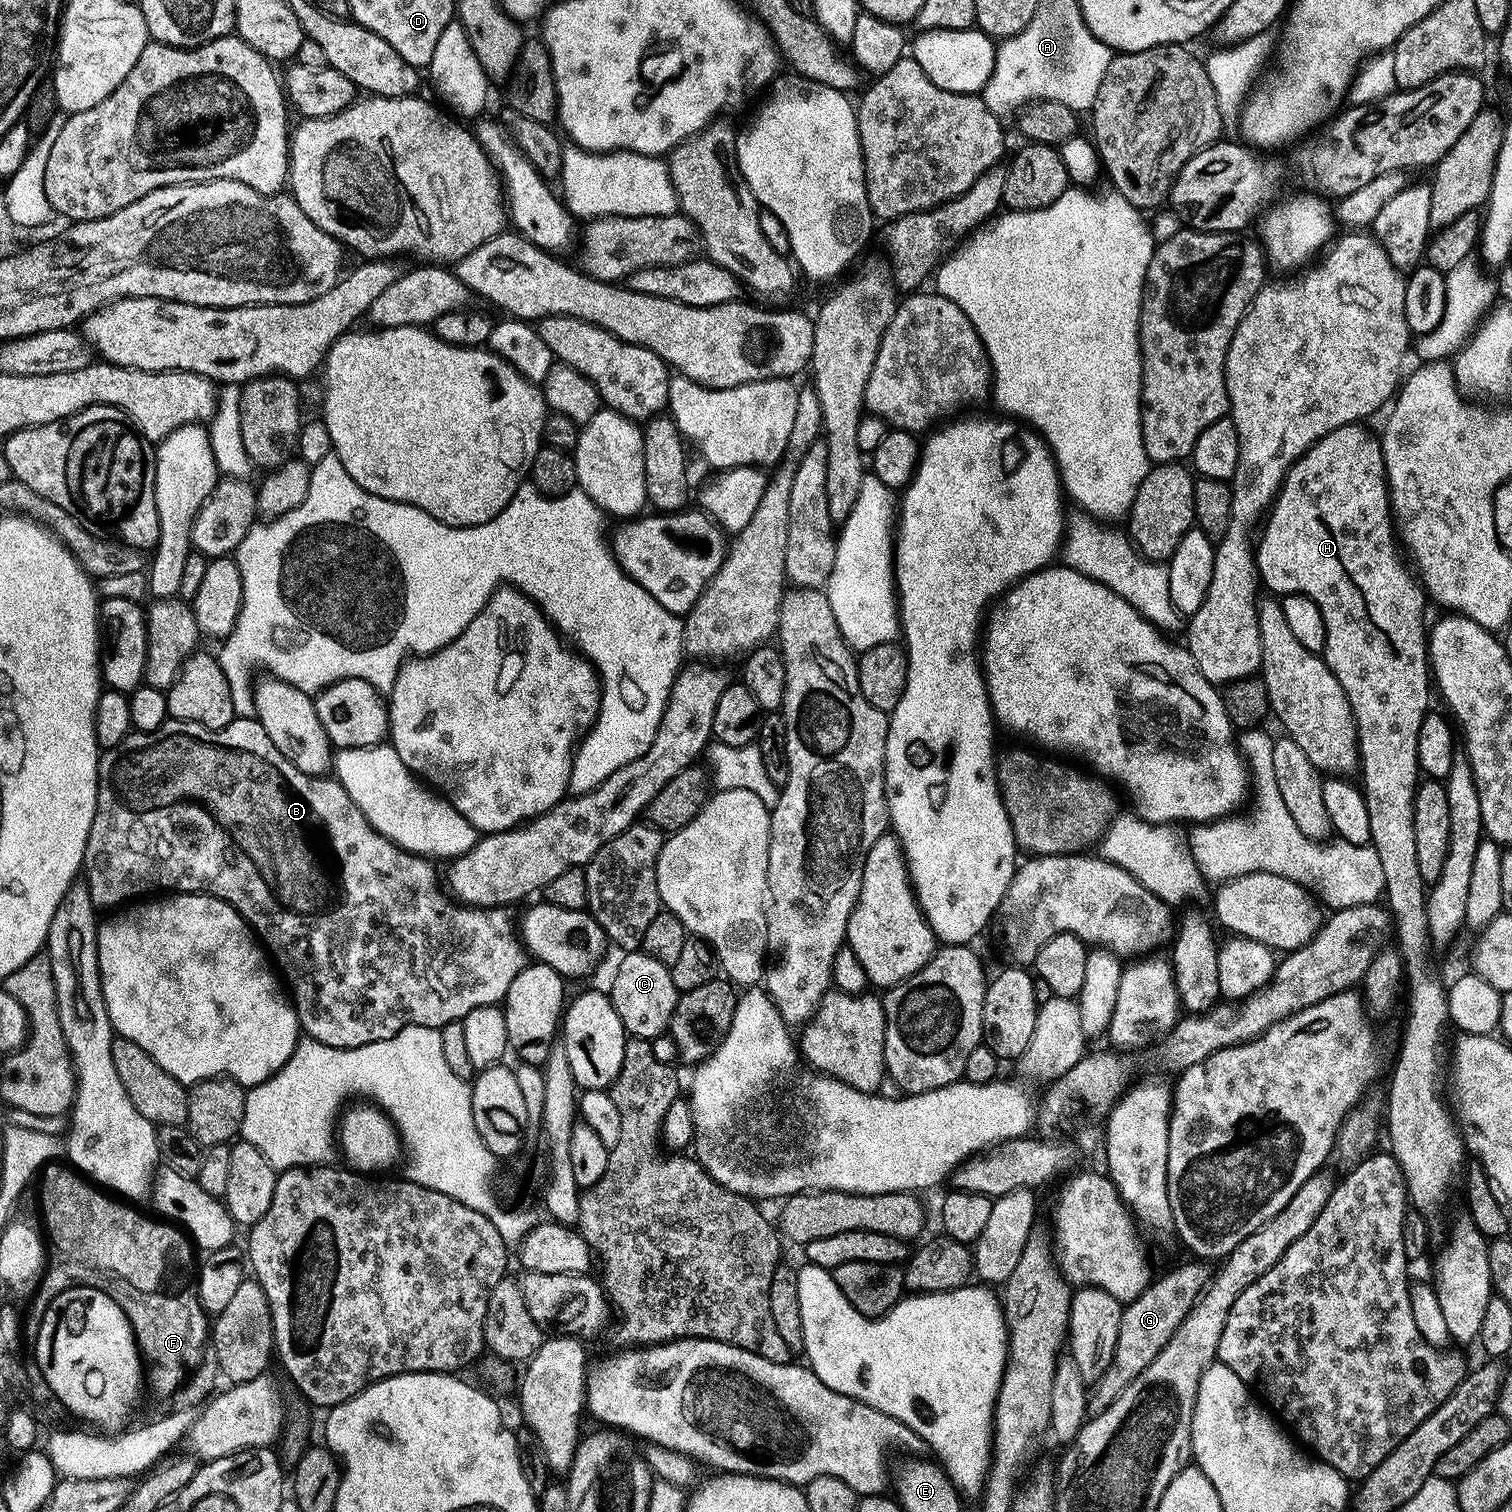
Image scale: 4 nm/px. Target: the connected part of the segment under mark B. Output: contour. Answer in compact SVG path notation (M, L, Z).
M169 718L158 730L133 730L125 740L118 742L118 746L101 751L96 813L94 822L90 822L82 876L90 890L93 904L100 910L112 907L115 909L133 898L143 897L140 896L143 892L152 892L155 888L161 888L161 893L164 894L198 892L225 900L230 906L234 906L234 910L238 910L244 923L259 937L263 947L274 957L275 967L282 976L284 971L283 979L286 984L288 979L290 999L303 1035L326 1046L357 1048L370 1042L389 1040L412 1024L442 1029L455 1020L463 1021L464 1016L470 1014L470 1010L478 1010L478 1006L499 1005L510 990L510 982L514 982L514 978L518 978L518 974L526 967L526 949L518 935L514 916L512 920L511 914L508 913L511 911L504 906L469 908L459 902L453 902L442 887L441 877L440 880L436 877L436 868L432 864L435 863L431 859L406 852L386 837L379 836L362 814L362 810L354 806L350 794L346 794L339 780L311 776L298 770L298 766L294 766L294 762L285 758L278 746L270 742L270 734L266 734L259 720L237 718L222 730L210 730L194 722Z

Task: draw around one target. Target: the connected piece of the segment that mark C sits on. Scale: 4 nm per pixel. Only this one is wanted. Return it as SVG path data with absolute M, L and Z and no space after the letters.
M643 950L626 952L619 958L620 965L612 976L610 995L614 1010L618 1010L618 1018L622 1018L625 1033L638 1040L650 1041L655 1036L665 1035L669 1031L678 999L671 967L658 962Z

